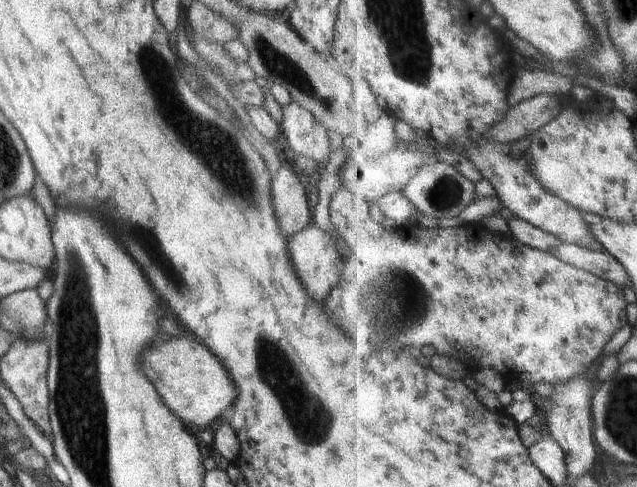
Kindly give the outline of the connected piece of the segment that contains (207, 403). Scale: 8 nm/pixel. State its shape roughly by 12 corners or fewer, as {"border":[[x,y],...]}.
{"border":[[158,340],[142,368],[178,418],[204,428],[237,400],[196,340]]}

